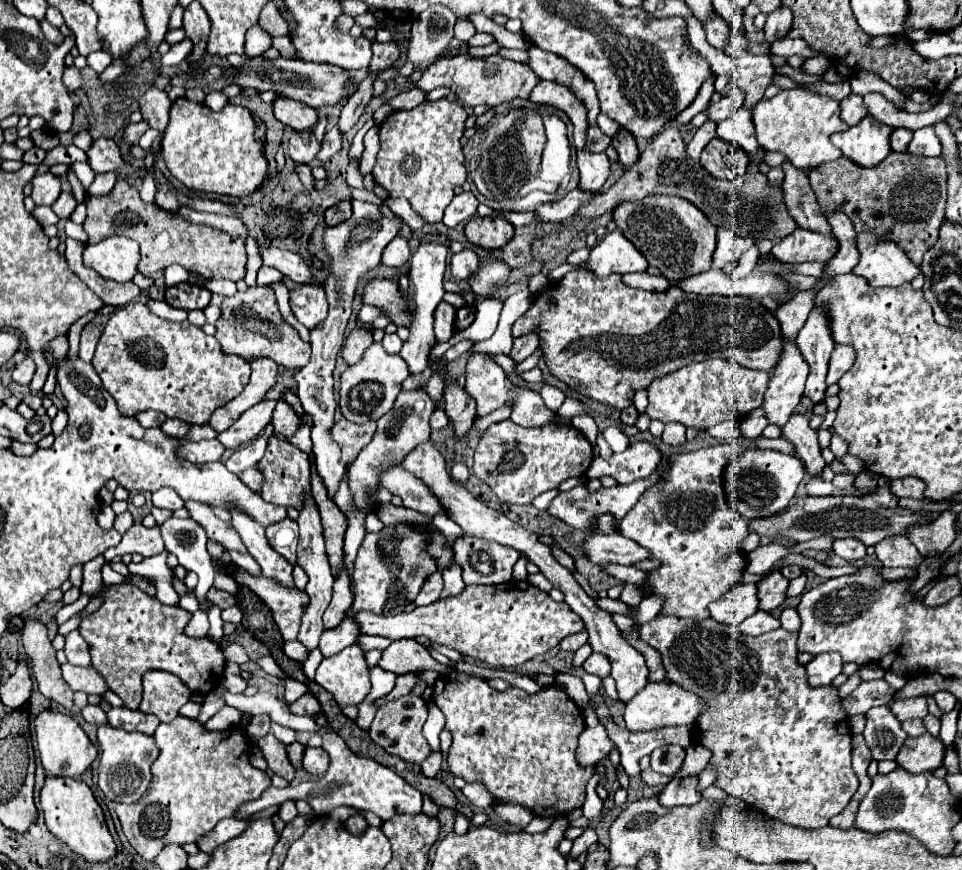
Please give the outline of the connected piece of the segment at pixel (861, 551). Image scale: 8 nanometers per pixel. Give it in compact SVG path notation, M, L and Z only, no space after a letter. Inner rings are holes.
M845 537L843 541L835 541L833 543L833 551L843 557L845 561L853 563L857 559L863 559L865 557L865 545L859 541L859 539L851 539L851 537Z

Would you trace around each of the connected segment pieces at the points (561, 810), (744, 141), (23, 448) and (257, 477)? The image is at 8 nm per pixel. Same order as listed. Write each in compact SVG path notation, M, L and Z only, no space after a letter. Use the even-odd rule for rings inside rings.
M449 671L439 675L433 685L433 703L445 715L445 727L453 735L453 743L447 755L449 769L455 777L463 777L467 783L481 781L491 795L501 803L517 803L531 809L539 817L569 815L585 801L585 785L593 775L593 767L581 769L575 759L575 749L581 731L585 729L583 715L575 701L557 685L541 689L537 695L527 695L519 687L497 691L489 687L485 679Z
M745 107L739 109L735 115L731 115L729 119L721 121L717 125L717 135L743 147L749 157L753 157L759 149L759 143L755 139L755 127L751 125L751 113Z
M14 441L10 446L10 449L18 456L30 456L38 449L38 445L33 443L21 443Z
M251 467L251 469L245 469L243 473L239 473L239 479L245 483L245 485L251 485L253 491L261 491L261 483L263 483L263 475L259 471L259 467Z

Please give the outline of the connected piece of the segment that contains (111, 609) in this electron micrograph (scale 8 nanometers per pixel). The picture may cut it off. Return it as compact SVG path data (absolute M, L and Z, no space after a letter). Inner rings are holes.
M113 585L111 589L105 591L105 603L101 605L101 609L97 613L93 613L91 617L83 619L79 625L79 631L81 631L83 639L89 643L93 667L105 677L109 689L123 699L125 707L137 709L139 701L141 701L141 691L143 691L141 677L149 669L165 669L165 671L177 675L193 693L207 695L219 687L219 683L223 679L223 667L225 667L223 651L215 641L211 641L207 637L205 639L185 637L183 627L187 625L189 617L191 617L191 613L187 613L185 609L179 609L173 605L163 605L157 597L147 595L137 585Z

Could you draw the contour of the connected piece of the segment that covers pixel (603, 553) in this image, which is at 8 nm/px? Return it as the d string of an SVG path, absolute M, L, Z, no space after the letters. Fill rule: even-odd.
M591 533L589 537L585 537L581 549L593 563L599 563L599 565L607 565L607 563L635 565L635 563L651 557L651 553L647 553L647 549L643 549L635 541L623 537L621 533L615 533L615 535Z

